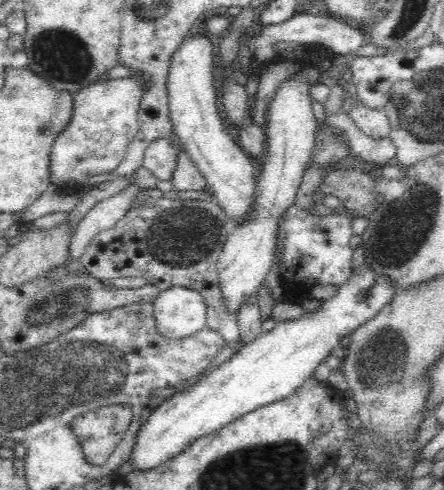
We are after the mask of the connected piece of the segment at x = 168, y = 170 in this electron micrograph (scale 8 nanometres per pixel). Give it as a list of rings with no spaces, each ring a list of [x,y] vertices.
[[[156,139],[143,154],[143,166],[157,178],[170,180],[176,168],[176,148],[168,139]]]

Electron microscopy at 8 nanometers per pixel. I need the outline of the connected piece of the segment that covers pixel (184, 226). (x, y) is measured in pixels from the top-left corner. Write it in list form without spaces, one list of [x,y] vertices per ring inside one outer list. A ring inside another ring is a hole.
[[[167,197],[152,199],[138,207],[129,209],[127,213],[112,227],[97,234],[81,256],[81,264],[88,272],[101,281],[109,282],[114,278],[136,276],[148,280],[148,284],[158,289],[190,288],[197,290],[203,297],[207,307],[207,327],[218,332],[226,343],[237,342],[240,337],[239,325],[235,316],[229,316],[223,298],[219,292],[217,280],[217,260],[222,252],[228,235],[235,229],[232,221],[226,217],[224,209],[216,200],[202,201],[195,199],[168,199]]]

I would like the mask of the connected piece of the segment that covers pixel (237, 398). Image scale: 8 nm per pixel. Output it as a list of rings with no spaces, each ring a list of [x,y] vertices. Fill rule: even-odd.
[[[360,246],[353,250],[353,267],[354,272],[348,279],[348,284],[338,287],[338,292],[332,300],[324,300],[322,306],[314,312],[308,312],[306,316],[300,316],[296,320],[279,322],[270,332],[262,333],[250,343],[244,343],[237,354],[217,366],[213,372],[202,376],[200,381],[191,381],[187,388],[176,389],[172,396],[152,410],[150,416],[142,421],[128,458],[132,471],[141,473],[163,466],[167,460],[184,452],[192,442],[222,430],[239,416],[248,414],[256,408],[290,396],[298,386],[304,384],[304,381],[313,375],[318,364],[330,355],[330,350],[338,348],[338,338],[353,333],[356,328],[374,318],[395,296],[392,281],[388,277],[376,275],[376,271],[370,268],[370,265],[364,264],[363,249]]]

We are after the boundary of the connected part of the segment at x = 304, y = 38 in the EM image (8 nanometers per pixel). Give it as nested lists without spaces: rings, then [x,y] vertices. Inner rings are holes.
[[[313,12],[296,13],[294,16],[280,22],[280,24],[266,24],[259,33],[250,33],[244,37],[243,45],[252,54],[252,58],[262,64],[268,59],[275,58],[275,46],[280,43],[300,43],[300,44],[323,44],[331,48],[340,59],[348,55],[354,55],[359,48],[366,44],[366,31],[352,27],[347,21],[341,20],[336,16],[323,16],[313,14]]]

